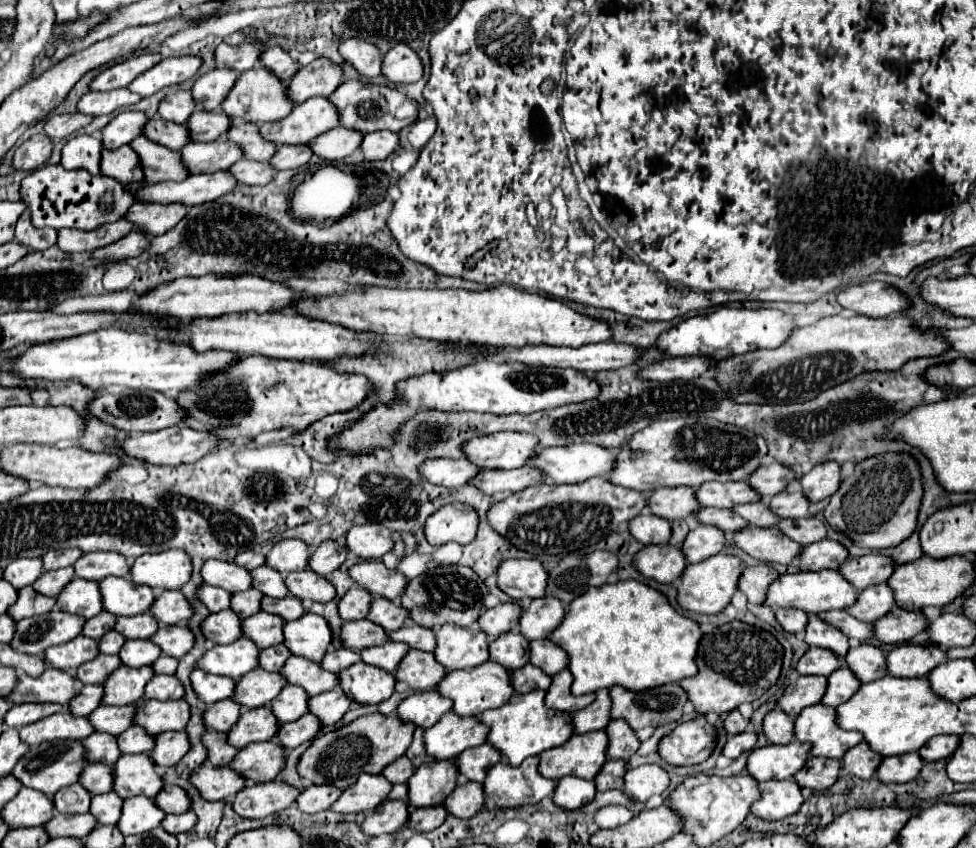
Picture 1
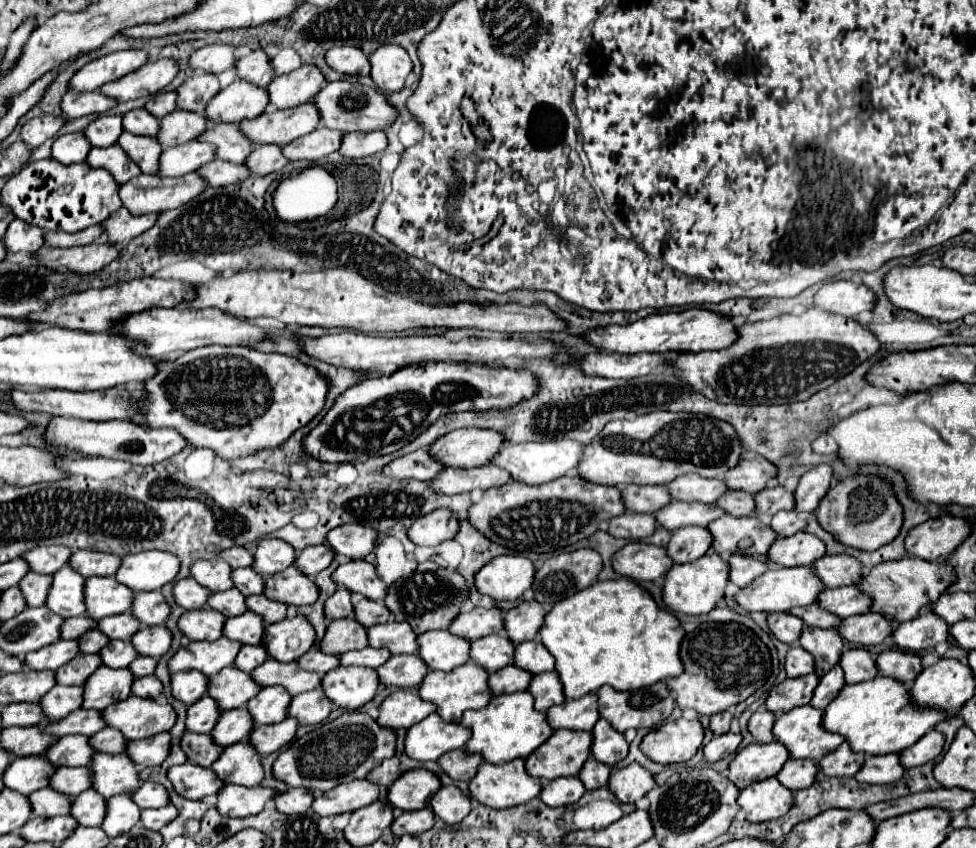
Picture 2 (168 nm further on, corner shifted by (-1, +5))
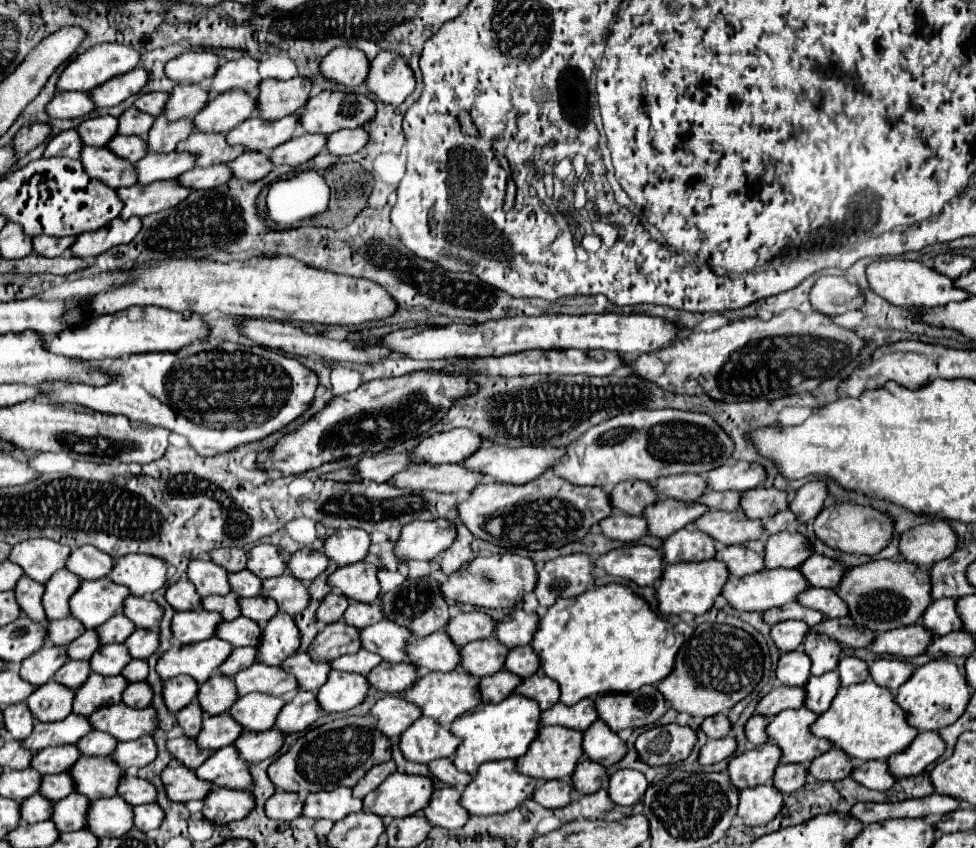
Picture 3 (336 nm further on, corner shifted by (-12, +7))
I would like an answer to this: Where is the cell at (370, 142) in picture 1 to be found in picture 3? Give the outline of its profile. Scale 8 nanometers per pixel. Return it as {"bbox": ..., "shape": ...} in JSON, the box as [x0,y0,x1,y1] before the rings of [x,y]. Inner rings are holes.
{"bbox":[326,129,370,157],"shape":[[[344,129],[344,131],[336,131],[336,133],[328,135],[328,147],[326,149],[332,155],[344,157],[344,155],[358,153],[368,143],[370,143],[370,135],[364,129]]]}

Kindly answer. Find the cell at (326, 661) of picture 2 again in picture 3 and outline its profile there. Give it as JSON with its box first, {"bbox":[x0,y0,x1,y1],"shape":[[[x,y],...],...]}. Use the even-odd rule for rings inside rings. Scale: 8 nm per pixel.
{"bbox":[282,653,330,693],"shape":[[[296,653],[292,659],[286,659],[282,665],[286,671],[296,675],[300,689],[308,689],[318,693],[318,689],[326,683],[328,673],[330,673],[330,663],[314,661],[308,653]]]}

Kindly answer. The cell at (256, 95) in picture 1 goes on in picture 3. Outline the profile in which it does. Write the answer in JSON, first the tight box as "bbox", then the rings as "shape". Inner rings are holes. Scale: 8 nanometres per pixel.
{"bbox":[194,89,256,133],"shape":[[[232,89],[210,99],[208,107],[194,117],[194,123],[200,131],[228,133],[232,127],[246,121],[256,107],[256,97],[252,97],[248,91]]]}

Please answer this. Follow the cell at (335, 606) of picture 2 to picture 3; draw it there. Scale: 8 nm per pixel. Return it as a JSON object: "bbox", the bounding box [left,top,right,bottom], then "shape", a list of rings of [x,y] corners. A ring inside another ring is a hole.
{"bbox":[316,593,348,625],"shape":[[[330,593],[324,603],[318,607],[316,611],[316,617],[322,625],[328,625],[328,623],[336,623],[342,619],[344,611],[348,609],[348,597],[344,595],[338,595],[338,593]]]}

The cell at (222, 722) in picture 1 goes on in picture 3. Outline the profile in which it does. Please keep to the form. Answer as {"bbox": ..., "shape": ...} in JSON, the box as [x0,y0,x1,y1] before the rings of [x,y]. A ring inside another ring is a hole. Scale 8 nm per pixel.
{"bbox":[178,701,206,737],"shape":[[[194,701],[188,707],[184,707],[182,711],[178,711],[178,725],[184,729],[184,735],[196,737],[200,733],[204,717],[206,717],[204,709],[200,707],[200,703]]]}

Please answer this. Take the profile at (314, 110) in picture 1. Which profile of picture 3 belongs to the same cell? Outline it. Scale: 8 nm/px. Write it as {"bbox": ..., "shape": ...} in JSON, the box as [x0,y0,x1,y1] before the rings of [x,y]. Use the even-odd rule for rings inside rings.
{"bbox":[226,115,300,155],"shape":[[[256,115],[236,125],[232,131],[228,131],[226,139],[232,145],[244,145],[246,149],[268,155],[278,145],[294,137],[298,129],[298,119],[300,119],[298,115],[286,115],[284,119],[278,119],[278,121],[266,121]]]}

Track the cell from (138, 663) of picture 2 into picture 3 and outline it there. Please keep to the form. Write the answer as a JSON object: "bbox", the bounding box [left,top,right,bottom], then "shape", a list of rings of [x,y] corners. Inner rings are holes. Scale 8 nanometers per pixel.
{"bbox":[124,659,148,683],"shape":[[[132,659],[128,663],[128,667],[124,667],[124,677],[130,681],[130,683],[136,683],[136,681],[146,681],[148,677],[148,663],[144,659]]]}

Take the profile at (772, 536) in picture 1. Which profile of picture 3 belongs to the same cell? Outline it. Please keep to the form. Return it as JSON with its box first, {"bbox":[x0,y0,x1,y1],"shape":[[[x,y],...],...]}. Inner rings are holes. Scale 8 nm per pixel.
{"bbox":[694,511,764,545],"shape":[[[708,511],[694,527],[724,545],[744,545],[760,539],[764,533],[764,521],[748,519],[742,511]]]}

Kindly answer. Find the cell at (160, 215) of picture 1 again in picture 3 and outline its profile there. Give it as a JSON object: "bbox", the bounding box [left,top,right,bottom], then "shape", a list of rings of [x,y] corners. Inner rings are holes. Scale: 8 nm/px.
{"bbox":[72,217,142,259],"shape":[[[116,217],[116,219],[112,219],[112,223],[96,229],[96,231],[78,235],[78,241],[72,245],[72,253],[76,257],[94,259],[112,247],[130,243],[140,233],[140,229],[142,229],[140,217],[130,217],[130,219]]]}

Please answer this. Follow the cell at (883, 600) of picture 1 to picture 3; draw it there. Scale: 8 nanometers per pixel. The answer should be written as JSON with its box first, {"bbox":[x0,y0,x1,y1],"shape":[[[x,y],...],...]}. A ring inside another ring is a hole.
{"bbox":[798,589,848,617],"shape":[[[808,589],[804,591],[804,595],[800,595],[798,599],[804,607],[812,607],[816,611],[824,611],[824,615],[828,617],[844,617],[848,615],[848,605],[844,599],[838,597],[838,593],[834,589]]]}

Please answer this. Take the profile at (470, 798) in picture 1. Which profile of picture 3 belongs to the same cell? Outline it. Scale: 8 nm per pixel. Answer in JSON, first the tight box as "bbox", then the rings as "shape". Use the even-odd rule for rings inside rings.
{"bbox":[424,787,470,829],"shape":[[[454,787],[436,789],[430,805],[424,809],[424,815],[432,825],[440,825],[444,829],[460,829],[470,817],[460,805],[460,793]]]}

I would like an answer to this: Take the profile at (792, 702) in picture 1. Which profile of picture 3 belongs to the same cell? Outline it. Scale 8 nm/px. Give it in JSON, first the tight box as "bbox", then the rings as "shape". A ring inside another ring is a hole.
{"bbox":[756,685,806,717],"shape":[[[780,685],[776,689],[772,689],[756,707],[756,713],[766,715],[766,717],[774,717],[784,709],[800,709],[804,707],[804,699],[806,699],[806,689],[804,687],[788,687],[788,685]]]}

